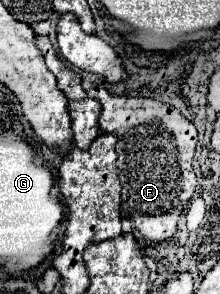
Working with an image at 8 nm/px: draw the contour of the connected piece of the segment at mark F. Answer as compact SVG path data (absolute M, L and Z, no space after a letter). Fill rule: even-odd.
M92 84L86 94L102 104L98 126L118 136L116 154L122 182L122 206L134 220L142 240L162 242L176 234L176 224L196 190L192 156L196 148L196 128L180 110L154 98L120 98L106 88Z

